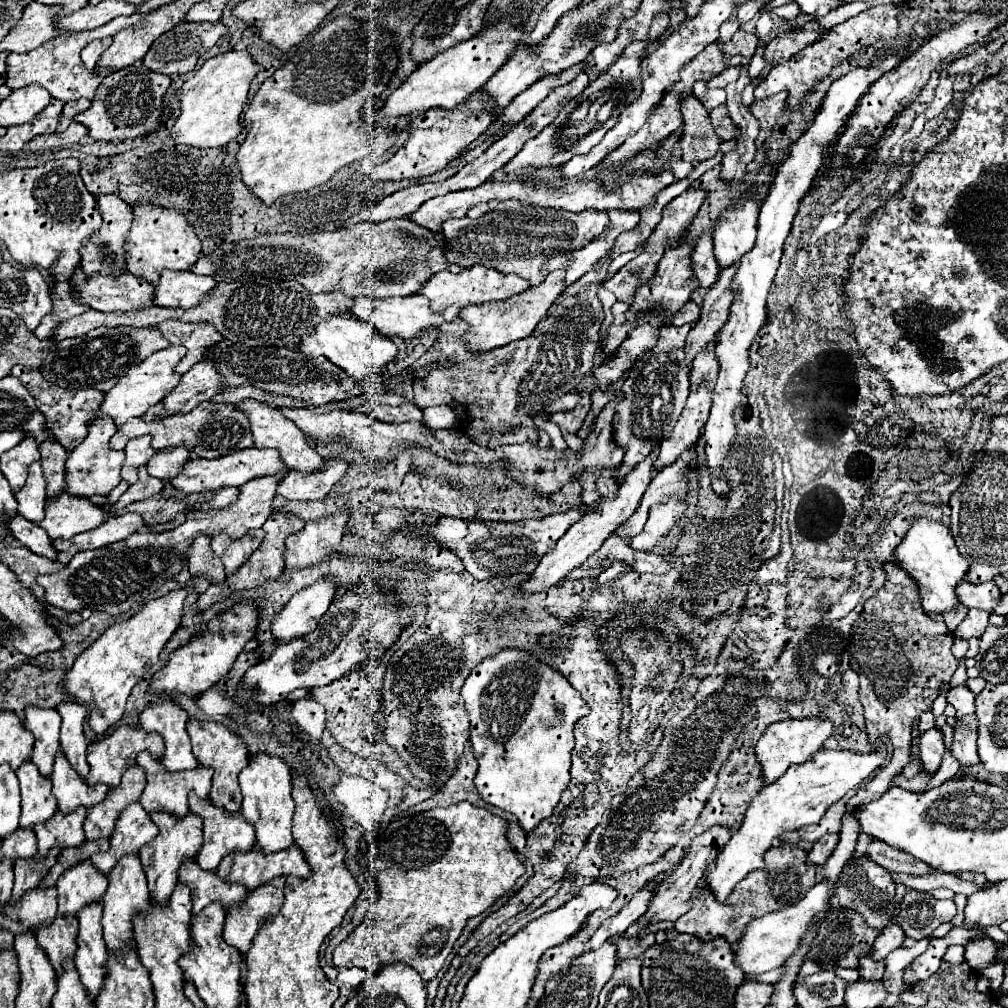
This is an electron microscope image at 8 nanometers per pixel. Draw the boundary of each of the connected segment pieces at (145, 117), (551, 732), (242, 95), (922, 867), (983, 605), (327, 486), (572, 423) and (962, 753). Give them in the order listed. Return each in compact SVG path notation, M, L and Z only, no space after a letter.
M142 64L116 70L110 76L106 76L100 88L96 90L92 106L86 112L78 114L74 120L84 124L90 130L90 136L94 140L122 142L128 138L152 134L166 120L162 102L164 102L166 90L170 88L170 82L172 82L170 76L152 72Z
M506 648L484 658L462 686L462 698L470 716L470 742L478 760L474 784L480 796L510 814L514 814L524 830L532 830L542 818L548 818L562 792L570 782L570 752L574 748L574 724L590 712L580 692L550 664L538 660L526 650Z
M230 50L206 60L204 66L178 90L182 114L172 128L172 138L178 144L200 148L216 148L234 140L242 132L240 114L256 74L258 64L246 50Z
M880 840L870 842L866 856L890 872L906 872L912 876L924 876L924 874L932 872L932 868L928 864L916 862L916 858L912 858L910 854L904 854L902 850L896 850Z
M962 580L956 586L956 596L968 608L980 608L980 610L992 612L1002 594L1000 594L1000 590L998 590L998 586L994 582L972 584L972 582Z
M338 456L328 458L328 468L318 472L292 470L284 482L280 482L278 494L286 500L322 500L330 494L332 486L346 474L348 462Z
M584 390L584 392L578 392L578 396L580 396L580 402L576 408L560 412L560 418L556 418L556 416L552 418L556 424L560 424L562 432L576 434L586 418L586 414L588 414L588 410L590 410L590 394Z
M976 714L958 718L954 724L954 740L950 748L962 766L972 766L980 762L978 752L976 752L976 738L978 738L976 724L978 724Z

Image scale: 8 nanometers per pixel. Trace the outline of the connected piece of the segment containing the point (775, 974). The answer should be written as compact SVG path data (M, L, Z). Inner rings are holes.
M776 968L776 970L771 970L755 977L746 976L745 980L755 980L758 982L774 984L780 979L780 976L782 976L782 972L784 972L784 968Z

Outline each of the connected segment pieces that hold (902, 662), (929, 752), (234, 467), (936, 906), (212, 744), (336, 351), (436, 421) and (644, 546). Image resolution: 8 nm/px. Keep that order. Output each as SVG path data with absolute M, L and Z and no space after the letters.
M894 562L882 564L886 572L884 586L866 600L862 614L852 624L852 638L850 638L850 668L858 672L860 676L860 690L858 698L864 706L864 718L866 718L866 730L868 740L876 742L880 736L888 736L894 754L890 764L880 768L880 772L858 790L856 796L852 796L846 804L846 812L842 818L842 830L840 830L840 842L836 844L832 856L822 866L822 880L834 888L838 874L848 858L852 858L856 850L856 842L860 836L860 824L854 818L854 812L860 810L860 806L880 798L888 788L896 774L902 772L902 768L910 762L910 730L912 722L920 716L920 712L928 710L932 702L938 698L940 684L950 682L954 674L954 666L958 666L958 660L952 656L952 632L946 628L940 614L924 614L920 606L920 598L916 594L916 584L904 570L900 570Z
M938 728L926 730L920 736L918 748L920 748L920 760L924 764L924 770L926 772L936 772L940 768L940 762L942 762L944 750L946 750L944 740L942 740L942 732Z
M246 448L246 450L238 450L238 452L232 452L228 456L220 456L220 458L214 458L214 460L192 458L190 462L186 462L184 470L178 476L166 480L166 484L170 484L172 488L176 488L176 490L180 490L184 494L204 492L204 490L218 490L222 486L240 488L242 484L246 484L252 478L276 474L276 470L282 470L282 468L284 468L284 462L280 462L278 450L272 450L272 448L262 448L262 450L260 448Z
M908 890L902 912L898 916L898 924L904 934L922 940L930 938L930 934L944 922L950 922L956 916L956 908L952 900L934 900L930 894Z
M188 720L186 724L190 740L192 740L192 750L194 756L198 758L198 762L202 766L210 766L214 768L214 780L212 780L212 792L210 792L210 800L216 806L226 808L228 812L236 812L240 810L242 804L242 794L240 794L240 786L238 786L238 772L248 764L248 750L244 740L228 730L224 724L220 722L200 722L200 720Z
M334 314L328 320L320 322L314 328L312 336L298 344L298 350L302 354L312 356L312 358L314 356L330 358L330 362L340 366L356 382L364 382L364 378L368 374L372 374L372 372L382 372L382 368L386 364L390 364L396 358L396 354L398 354L398 348L396 348L396 344L390 338L382 336L368 322L356 322L356 318L352 318L348 314Z
M434 406L422 412L424 412L424 424L428 428L454 428L458 420L456 412L452 412L452 408L448 406Z
M670 498L668 502L654 506L650 510L644 530L632 538L632 550L652 550L670 532L670 528L684 514L684 510L686 504L678 498Z

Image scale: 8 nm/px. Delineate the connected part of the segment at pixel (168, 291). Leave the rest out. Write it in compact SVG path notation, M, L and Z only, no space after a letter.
M164 270L160 280L154 284L154 298L156 306L172 306L172 308L190 308L208 294L216 284L212 278L202 278L192 272L172 272Z

